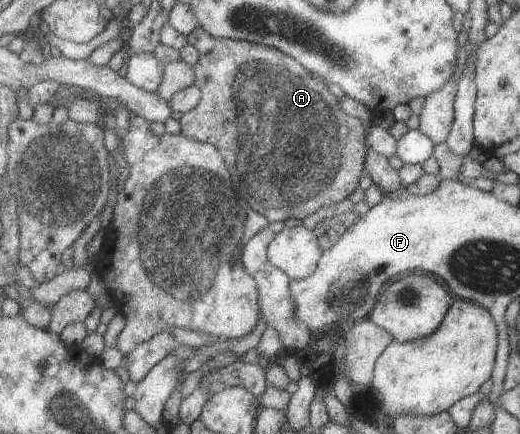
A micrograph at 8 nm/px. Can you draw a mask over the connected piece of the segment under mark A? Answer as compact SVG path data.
M197 26L191 34L189 34L188 42L197 49L200 53L200 59L194 66L195 83L199 86L202 92L201 103L193 111L187 112L182 116L180 124L182 127L182 134L195 138L201 143L213 144L230 168L231 176L234 181L235 190L238 196L241 196L247 204L251 204L250 208L255 213L261 214L265 217L268 223L275 221L284 221L287 218L302 218L310 214L313 210L319 208L327 208L331 204L337 204L351 195L351 192L358 188L359 178L362 176L362 169L364 168L363 158L365 157L365 134L366 123L357 118L353 118L344 114L340 109L338 98L327 89L325 83L320 79L311 78L309 72L303 69L303 66L295 61L291 56L286 56L285 53L279 52L278 49L272 47L265 47L256 43L247 45L245 41L237 41L234 39L218 38L211 36L211 32L207 32L205 28Z

